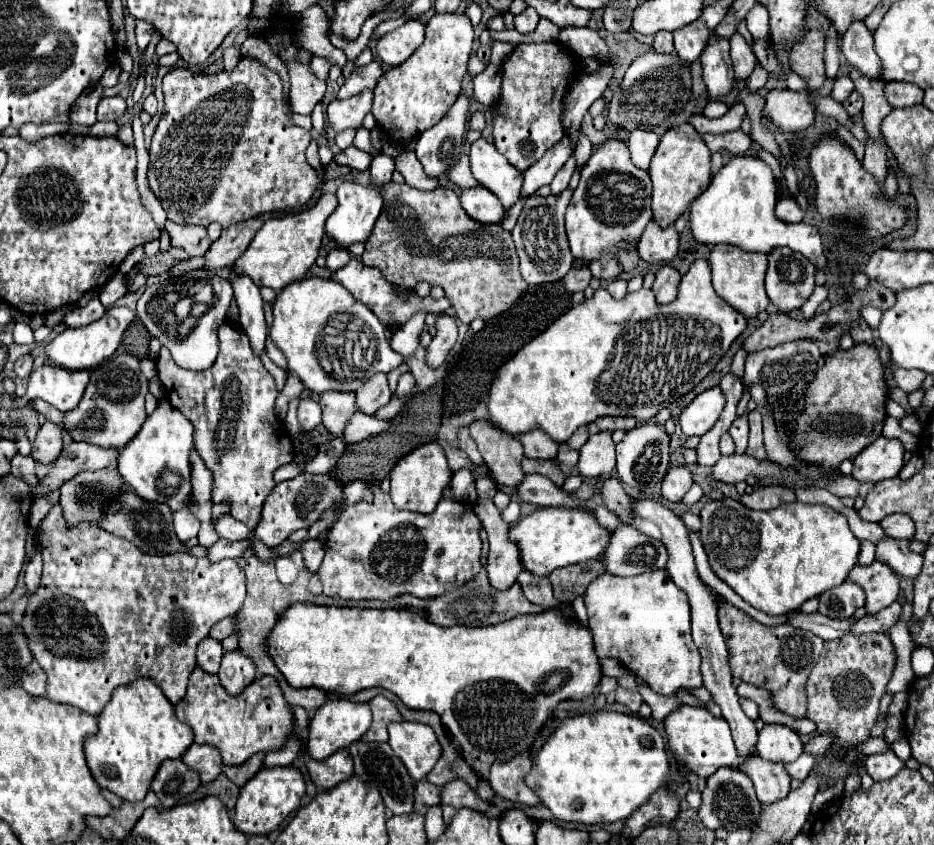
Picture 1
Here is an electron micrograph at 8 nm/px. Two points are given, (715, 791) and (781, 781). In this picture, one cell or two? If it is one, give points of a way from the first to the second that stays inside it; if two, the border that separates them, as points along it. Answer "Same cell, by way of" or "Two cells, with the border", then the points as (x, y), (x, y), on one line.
Two cells, with the border (738, 766), (739, 771), (743, 772), (743, 775), (745, 775), (745, 777), (748, 777), (752, 781), (753, 787), (755, 788), (756, 796), (763, 805)

